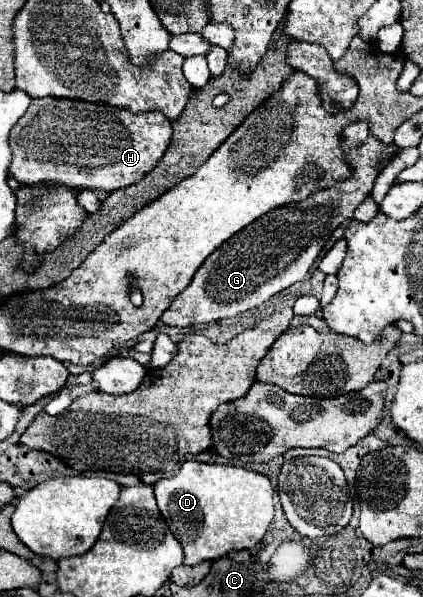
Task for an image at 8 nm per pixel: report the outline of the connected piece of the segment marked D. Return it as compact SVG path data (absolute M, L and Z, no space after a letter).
M185 461L175 477L157 481L153 489L161 515L185 551L185 565L253 549L263 539L275 513L271 481L239 465Z

